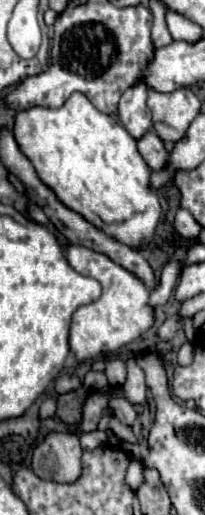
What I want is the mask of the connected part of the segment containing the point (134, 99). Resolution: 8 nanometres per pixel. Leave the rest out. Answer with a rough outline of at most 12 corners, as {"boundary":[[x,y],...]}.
{"boundary":[[146,85],[118,103],[118,119],[134,139],[152,127]]}

